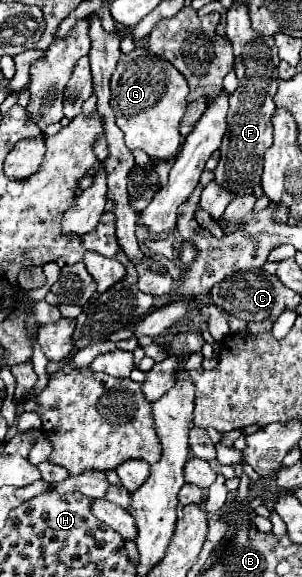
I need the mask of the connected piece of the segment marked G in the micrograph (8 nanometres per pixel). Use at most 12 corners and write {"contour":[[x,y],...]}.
{"contour":[[139,46],[119,58],[111,108],[129,150],[181,148],[187,80]]}

